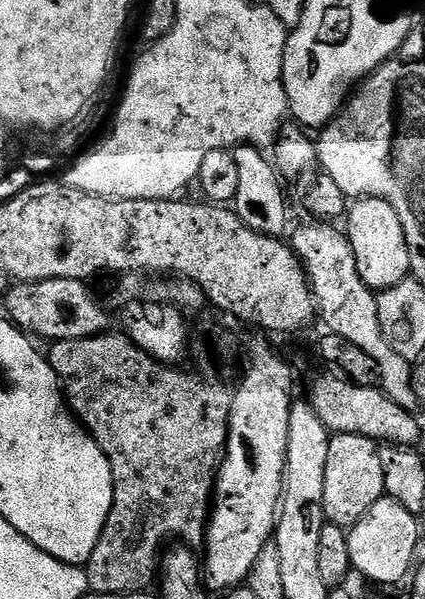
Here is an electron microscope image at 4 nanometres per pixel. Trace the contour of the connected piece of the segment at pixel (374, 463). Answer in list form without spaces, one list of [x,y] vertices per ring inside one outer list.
[[[355,433],[346,435],[333,435],[327,449],[327,474],[323,477],[323,509],[328,522],[346,529],[352,529],[375,505],[375,501],[386,498],[383,485],[383,461],[379,457],[381,447],[377,440],[359,437]]]

